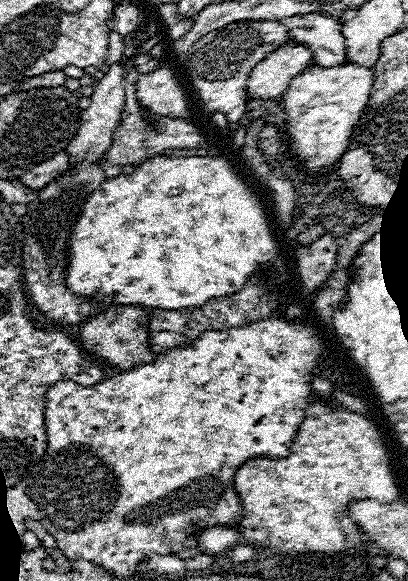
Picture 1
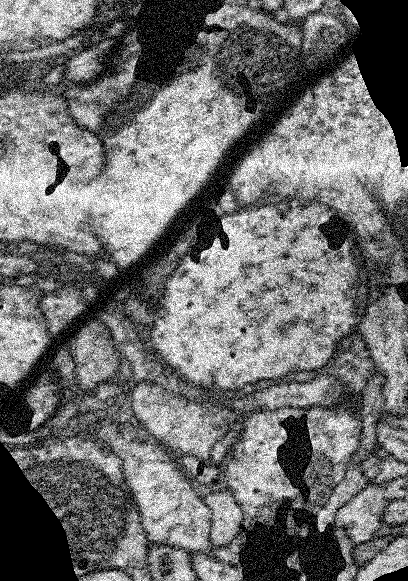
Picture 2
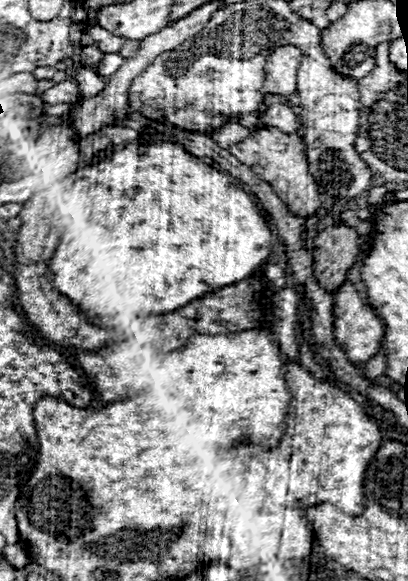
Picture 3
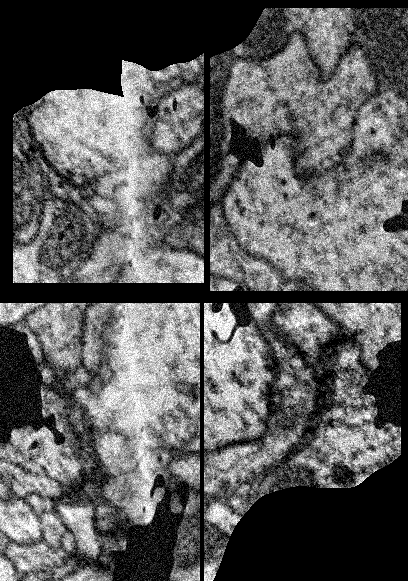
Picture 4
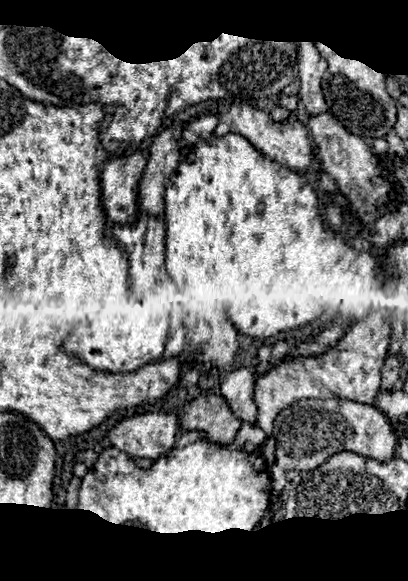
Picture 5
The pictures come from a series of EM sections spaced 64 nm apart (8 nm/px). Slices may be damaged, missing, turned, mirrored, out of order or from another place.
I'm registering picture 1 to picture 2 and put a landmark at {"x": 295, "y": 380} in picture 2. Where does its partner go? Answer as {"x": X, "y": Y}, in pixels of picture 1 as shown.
{"x": 183, "y": 149}

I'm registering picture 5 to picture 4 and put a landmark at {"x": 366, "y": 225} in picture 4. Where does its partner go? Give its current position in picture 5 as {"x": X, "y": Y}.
{"x": 33, "y": 242}

